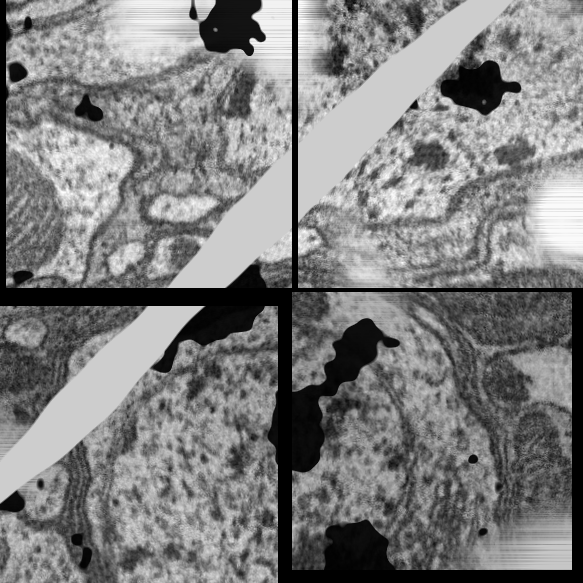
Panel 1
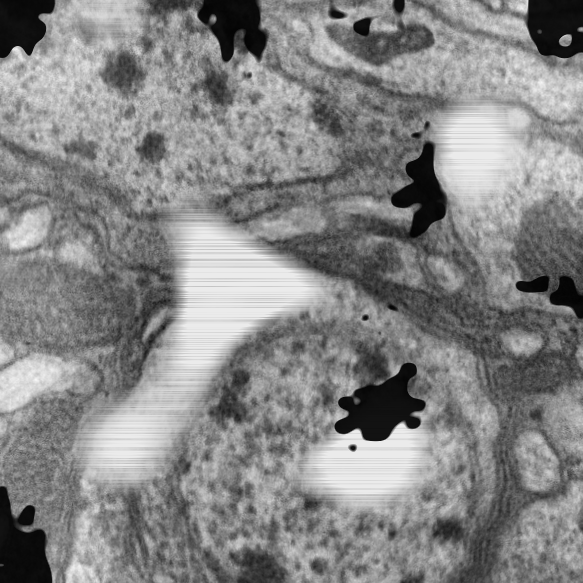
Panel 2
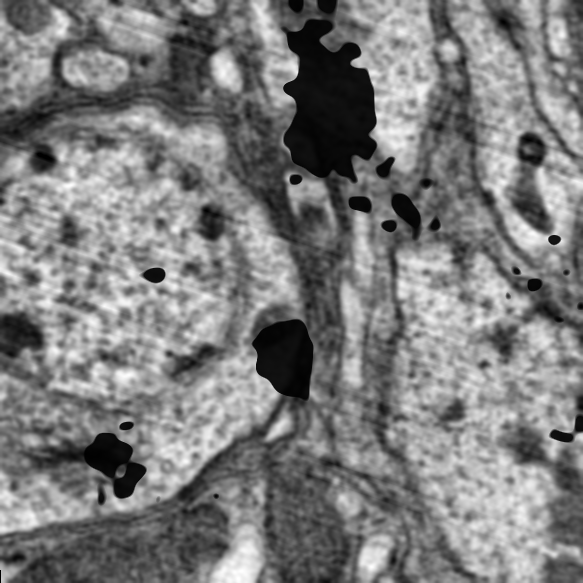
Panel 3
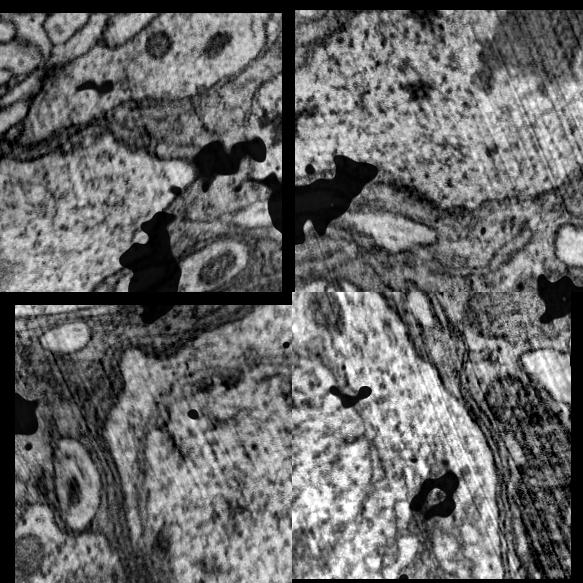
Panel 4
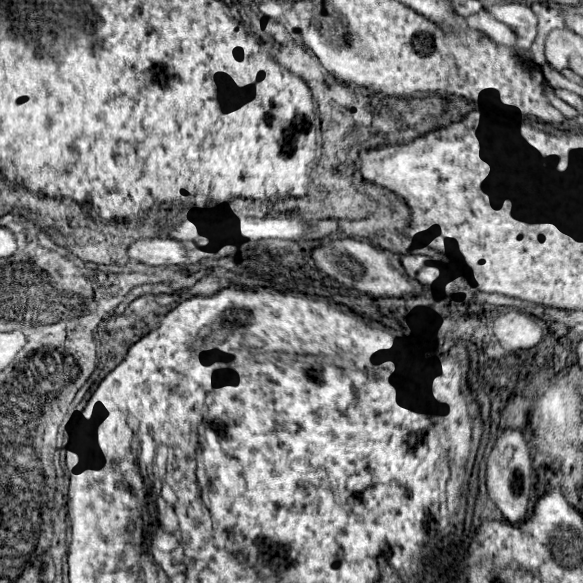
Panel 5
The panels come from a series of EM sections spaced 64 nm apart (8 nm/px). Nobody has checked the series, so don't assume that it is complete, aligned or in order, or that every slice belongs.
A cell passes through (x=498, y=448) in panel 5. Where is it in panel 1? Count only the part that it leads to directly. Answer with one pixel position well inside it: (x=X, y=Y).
(x=44, y=501)

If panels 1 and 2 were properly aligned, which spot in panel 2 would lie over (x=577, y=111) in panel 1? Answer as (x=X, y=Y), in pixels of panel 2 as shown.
(x=25, y=106)

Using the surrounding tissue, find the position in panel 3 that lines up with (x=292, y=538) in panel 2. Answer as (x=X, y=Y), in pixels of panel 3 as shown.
(x=60, y=301)

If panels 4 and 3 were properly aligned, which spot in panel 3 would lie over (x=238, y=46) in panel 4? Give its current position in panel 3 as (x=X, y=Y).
(x=532, y=236)

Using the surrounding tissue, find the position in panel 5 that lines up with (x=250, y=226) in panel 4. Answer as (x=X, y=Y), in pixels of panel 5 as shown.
(x=317, y=236)

